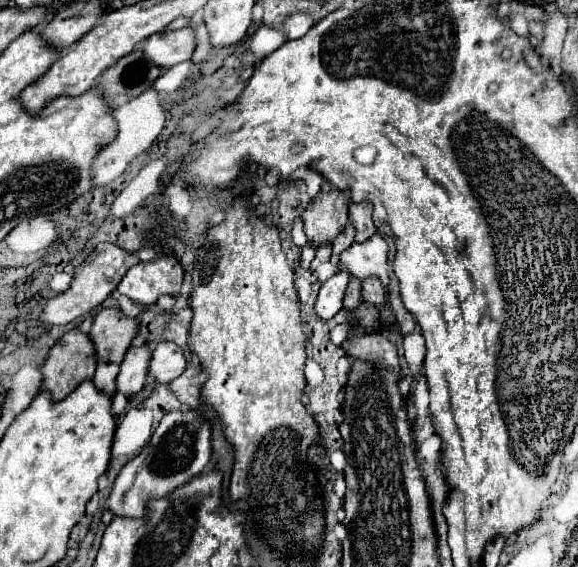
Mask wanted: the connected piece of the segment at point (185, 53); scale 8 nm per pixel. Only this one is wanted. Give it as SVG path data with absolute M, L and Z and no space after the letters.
M182 27L168 33L156 33L142 41L142 53L148 63L154 63L162 71L190 59L196 39L190 27Z

